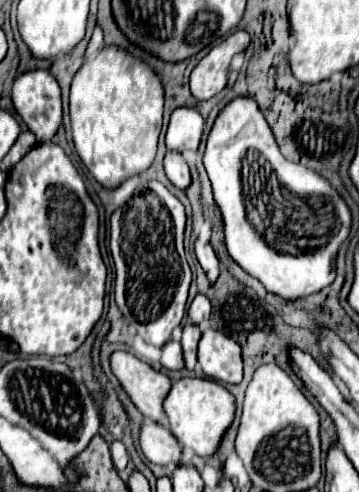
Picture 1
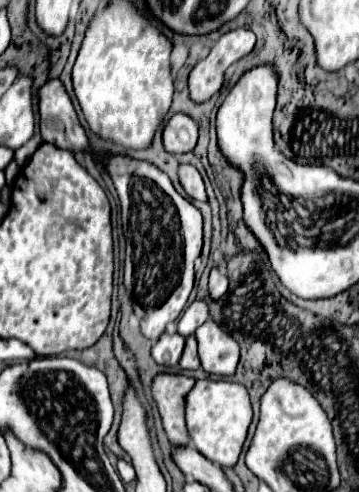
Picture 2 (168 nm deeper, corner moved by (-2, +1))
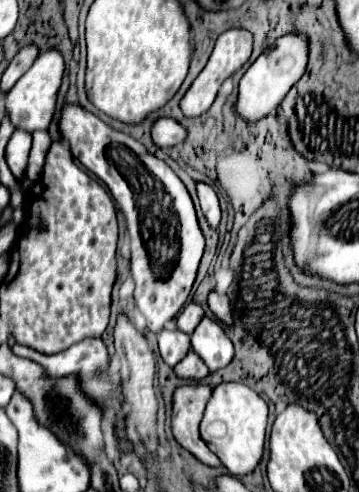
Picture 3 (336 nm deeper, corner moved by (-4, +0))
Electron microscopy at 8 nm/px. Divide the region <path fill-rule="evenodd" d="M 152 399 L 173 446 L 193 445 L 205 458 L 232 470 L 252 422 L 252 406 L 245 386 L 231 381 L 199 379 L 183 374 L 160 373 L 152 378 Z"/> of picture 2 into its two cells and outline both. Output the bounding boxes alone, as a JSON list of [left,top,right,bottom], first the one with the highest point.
[[152,373,197,446],[185,379,252,470]]

